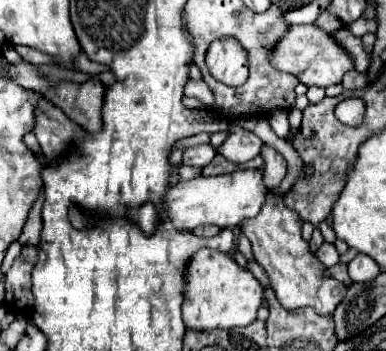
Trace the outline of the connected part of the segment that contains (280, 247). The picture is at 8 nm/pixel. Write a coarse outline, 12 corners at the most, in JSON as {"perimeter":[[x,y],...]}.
{"perimeter":[[269,192],[241,222],[257,264],[289,310],[333,314],[345,284],[301,238],[301,220]]}

